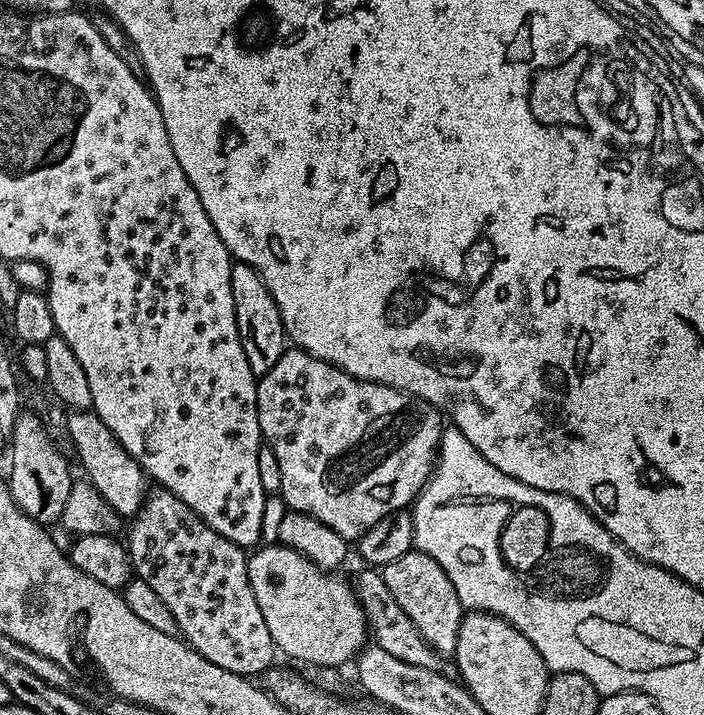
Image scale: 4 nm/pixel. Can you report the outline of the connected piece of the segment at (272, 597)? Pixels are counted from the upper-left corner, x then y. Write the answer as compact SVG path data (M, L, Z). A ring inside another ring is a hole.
M279 542L257 547L248 556L248 585L250 590L254 590L254 599L258 602L258 610L262 610L262 618L266 618L272 643L292 660L316 664L317 669L339 669L340 664L347 660L348 663L355 661L369 643L368 623L356 597L355 587L349 581L347 584L340 574L324 571L296 549Z

